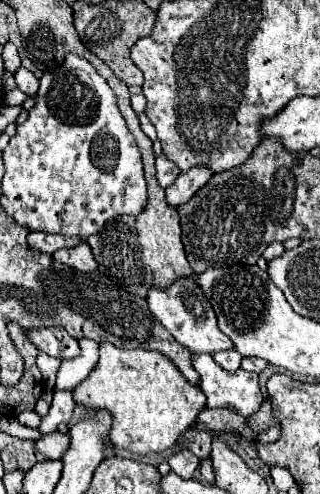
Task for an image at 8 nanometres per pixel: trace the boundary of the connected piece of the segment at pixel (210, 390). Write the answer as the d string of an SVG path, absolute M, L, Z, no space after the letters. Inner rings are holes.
M194 353L194 369L200 373L200 389L206 393L206 407L236 409L242 417L250 417L262 405L258 375L238 369L236 373L222 371L212 355Z

